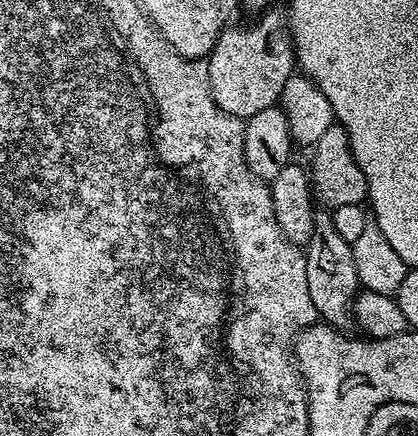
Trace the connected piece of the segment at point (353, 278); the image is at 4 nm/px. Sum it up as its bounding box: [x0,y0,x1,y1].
[304,211,361,329]

